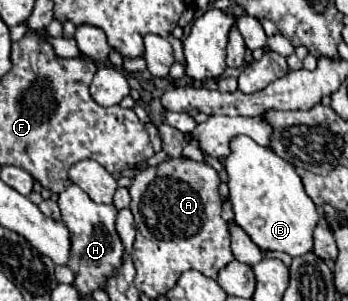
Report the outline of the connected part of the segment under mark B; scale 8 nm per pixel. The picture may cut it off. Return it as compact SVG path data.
M236 137L230 147L232 153L226 159L226 171L236 223L262 253L284 251L290 257L308 253L312 249L312 233L320 215L314 201L306 195L294 167L272 149L254 143L250 137Z

